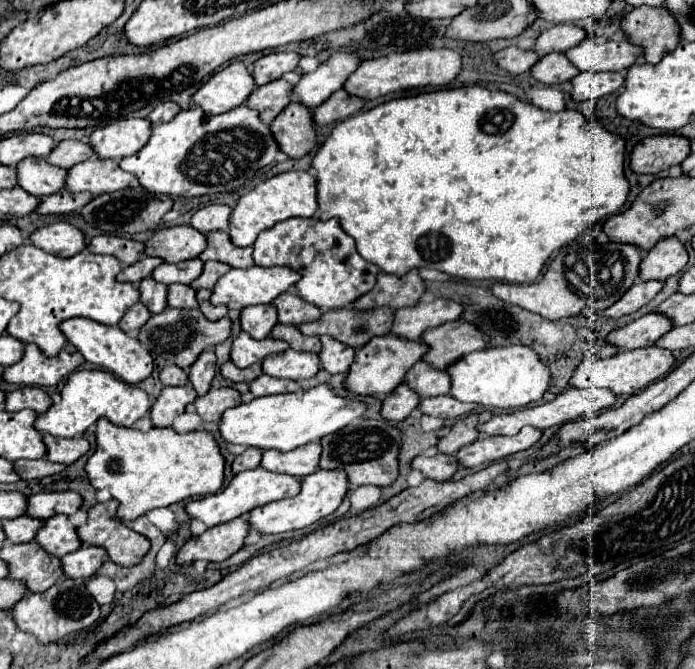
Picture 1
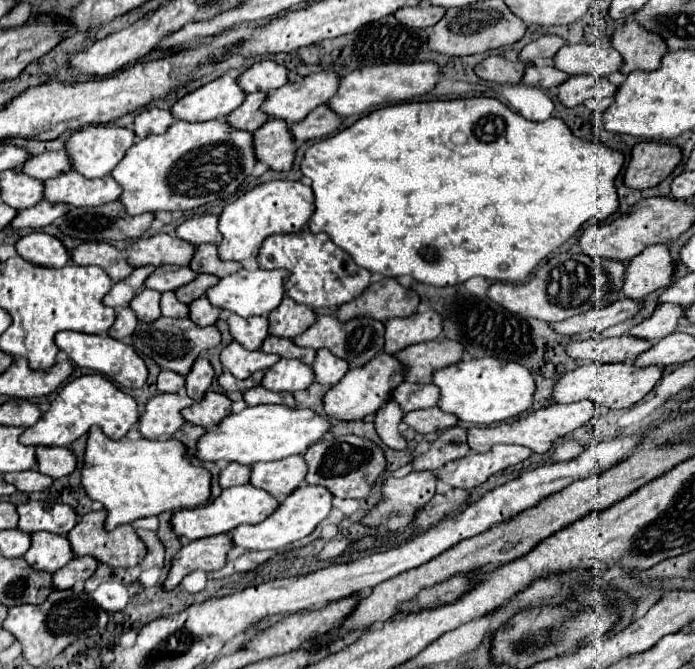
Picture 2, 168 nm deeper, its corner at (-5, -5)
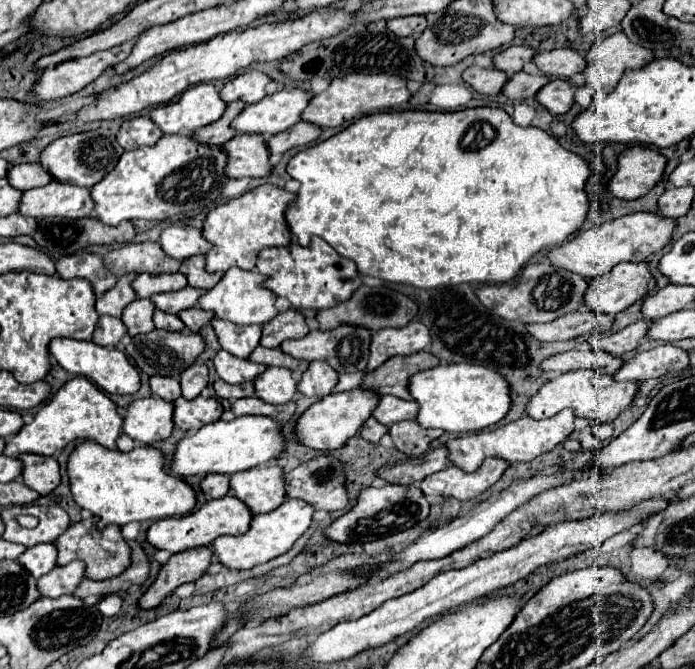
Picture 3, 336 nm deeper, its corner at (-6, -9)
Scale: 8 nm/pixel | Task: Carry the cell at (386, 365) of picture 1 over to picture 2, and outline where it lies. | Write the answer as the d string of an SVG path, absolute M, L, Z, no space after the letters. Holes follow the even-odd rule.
M378 353L378 357L370 359L366 365L358 369L350 369L340 383L328 389L324 395L324 411L330 417L352 421L352 419L364 419L368 415L374 415L378 407L386 405L386 401L392 399L394 389L404 381L406 369L402 363L398 363L396 355L390 353Z

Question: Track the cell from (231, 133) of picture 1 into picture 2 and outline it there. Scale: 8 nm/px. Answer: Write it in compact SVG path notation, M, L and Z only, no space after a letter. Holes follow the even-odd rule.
M178 119L164 135L150 135L128 149L112 177L124 189L120 201L130 215L186 211L216 199L228 199L250 177L256 163L252 133L234 129L226 119L202 123Z

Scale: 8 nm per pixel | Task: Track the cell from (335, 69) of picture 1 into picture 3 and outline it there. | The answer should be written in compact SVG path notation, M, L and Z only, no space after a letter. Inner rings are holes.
M283 89L279 93L273 93L273 95L267 95L263 97L259 103L253 103L253 105L247 105L231 123L231 129L235 129L237 133L259 133L263 135L265 139L269 139L271 135L277 135L285 129L289 129L291 125L295 125L299 119L301 119L301 113L303 109L307 107L311 99L311 93L307 91L301 91L301 89Z

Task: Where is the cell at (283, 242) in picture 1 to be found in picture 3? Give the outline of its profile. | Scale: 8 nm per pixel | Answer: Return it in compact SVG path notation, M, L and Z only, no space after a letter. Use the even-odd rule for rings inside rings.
M313 237L309 247L289 243L287 247L269 247L263 249L257 257L257 271L267 279L261 283L265 289L271 289L277 297L291 301L295 309L329 309L335 307L361 285L359 273L353 261L339 257L323 239Z

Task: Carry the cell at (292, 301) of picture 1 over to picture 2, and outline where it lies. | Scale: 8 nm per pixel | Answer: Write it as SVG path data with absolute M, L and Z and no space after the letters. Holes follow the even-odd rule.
M284 297L282 303L268 315L270 321L270 335L294 339L296 335L304 333L316 321L316 313L306 307L298 305L290 297Z

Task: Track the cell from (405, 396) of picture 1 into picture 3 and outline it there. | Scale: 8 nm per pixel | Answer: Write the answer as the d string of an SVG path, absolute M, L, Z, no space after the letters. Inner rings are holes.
M367 419L367 421L363 423L363 427L361 427L359 433L361 433L361 437L363 437L365 441L369 441L369 443L379 443L379 439L387 433L387 427L379 425L377 421Z

